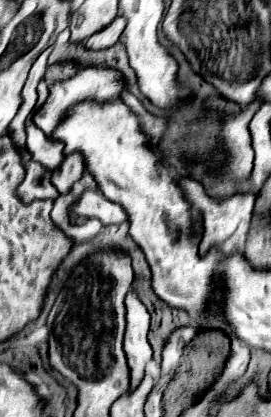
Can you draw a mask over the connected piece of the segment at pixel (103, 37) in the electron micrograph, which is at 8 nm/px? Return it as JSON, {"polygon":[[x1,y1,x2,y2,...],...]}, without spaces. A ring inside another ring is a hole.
{"polygon":[[124,17,114,19,114,23,110,23,110,27,106,27,106,29,102,29,102,31,94,33,94,35,86,41,86,49,100,51,100,49,112,47,112,45,120,39,124,27,126,27,126,19,124,19]]}

